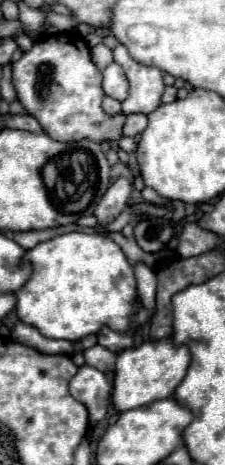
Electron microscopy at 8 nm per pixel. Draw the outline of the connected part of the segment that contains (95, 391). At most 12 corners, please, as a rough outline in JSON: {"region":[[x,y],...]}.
{"region":[[90,365],[70,381],[70,393],[84,403],[90,427],[104,419],[110,381]]}

